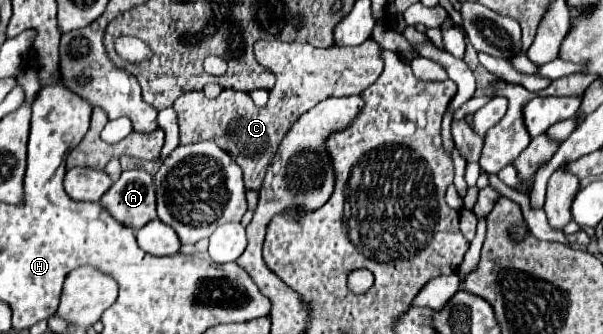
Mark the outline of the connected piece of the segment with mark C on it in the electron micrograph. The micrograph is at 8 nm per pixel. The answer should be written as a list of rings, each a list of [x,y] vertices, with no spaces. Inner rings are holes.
[[[366,39],[356,47],[330,47],[316,49],[308,43],[284,43],[284,41],[260,41],[254,47],[256,61],[276,75],[276,87],[270,91],[270,99],[264,107],[256,107],[252,97],[242,91],[224,89],[216,99],[206,99],[202,91],[190,91],[174,101],[180,123],[180,143],[196,143],[214,139],[244,171],[246,189],[260,191],[266,167],[278,151],[288,127],[304,115],[304,111],[316,107],[330,97],[358,95],[370,87],[382,73],[384,61],[380,59],[380,45],[374,39]]]

